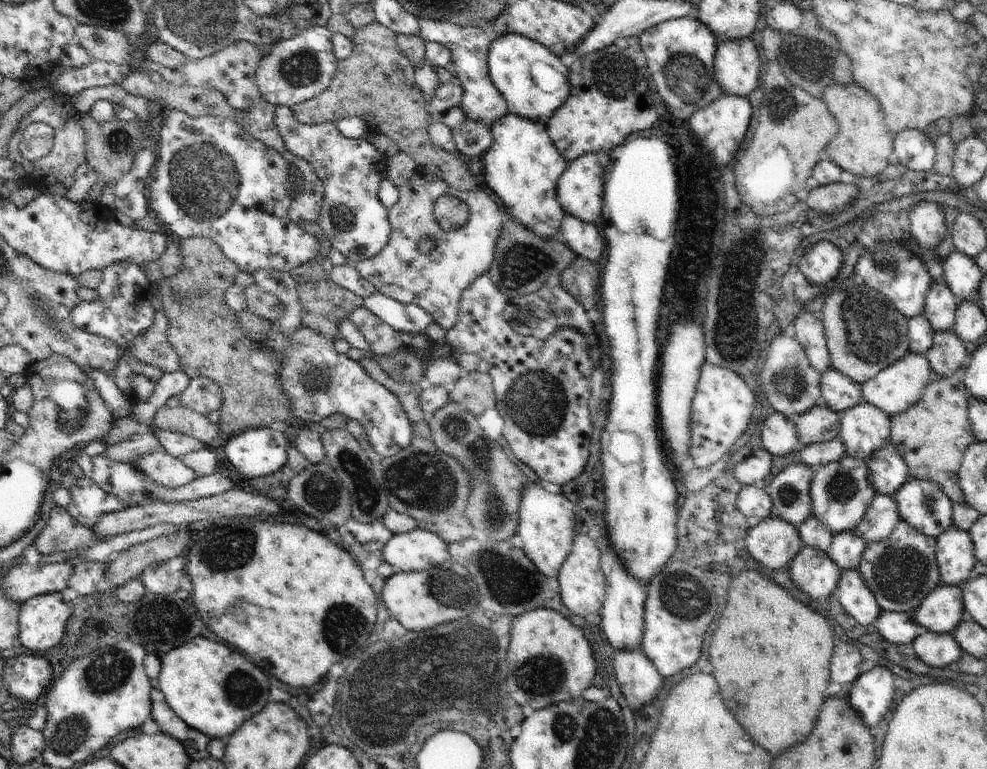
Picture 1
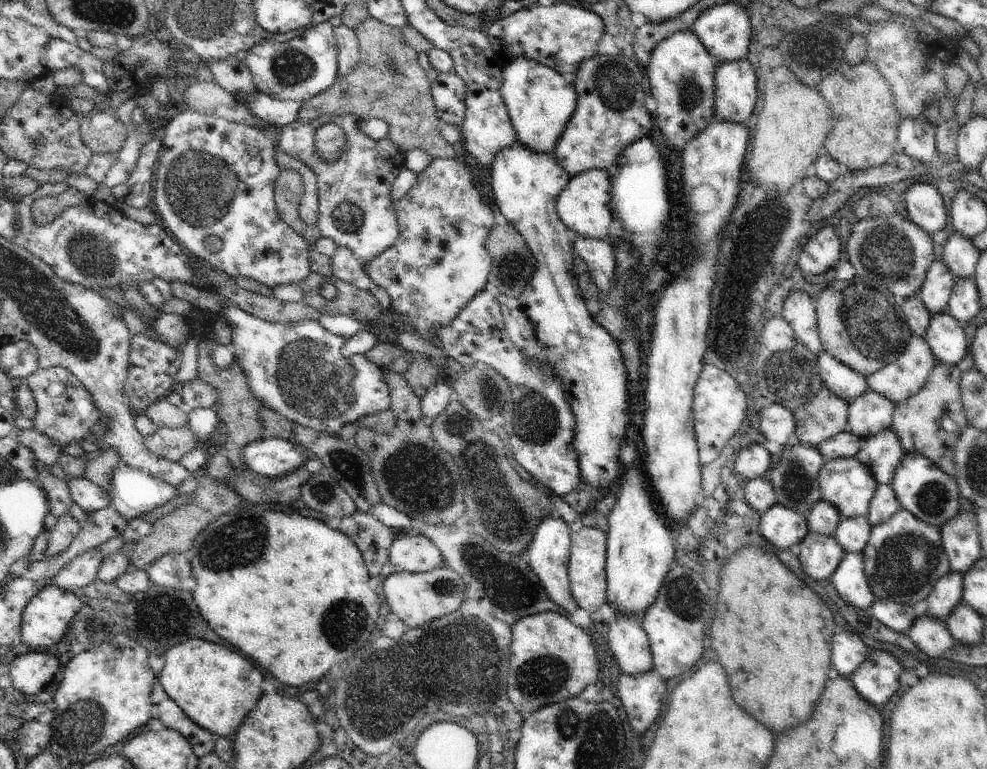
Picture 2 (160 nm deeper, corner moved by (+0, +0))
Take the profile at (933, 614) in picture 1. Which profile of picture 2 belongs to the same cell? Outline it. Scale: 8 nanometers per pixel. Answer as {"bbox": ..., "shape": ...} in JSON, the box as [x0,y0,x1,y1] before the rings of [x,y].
{"bbox":[922,571,964,620],"shape":[[[958,571],[948,572],[934,585],[934,590],[922,604],[926,614],[931,617],[945,620],[957,607],[963,597],[964,574]]]}

